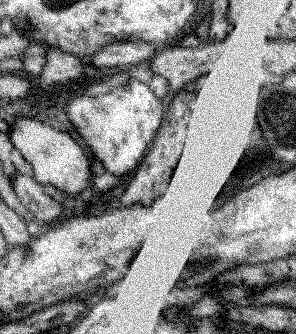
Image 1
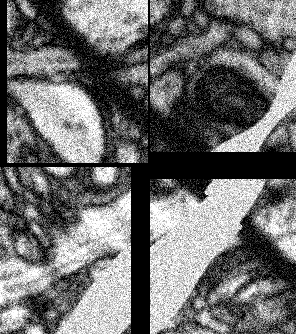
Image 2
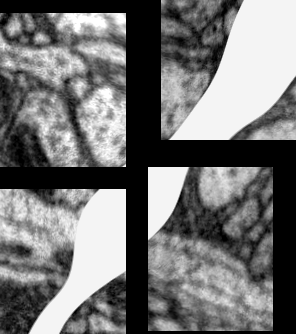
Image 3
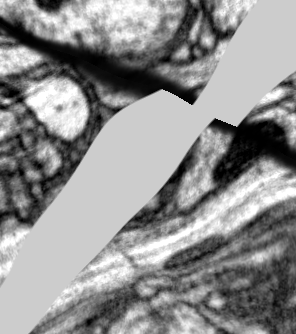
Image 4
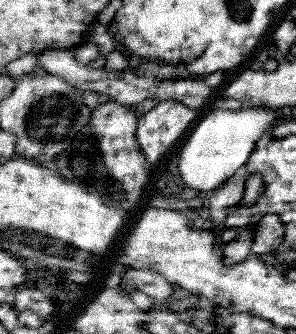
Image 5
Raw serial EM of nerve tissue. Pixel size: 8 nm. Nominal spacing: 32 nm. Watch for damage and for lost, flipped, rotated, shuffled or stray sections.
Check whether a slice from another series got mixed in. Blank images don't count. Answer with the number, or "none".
none

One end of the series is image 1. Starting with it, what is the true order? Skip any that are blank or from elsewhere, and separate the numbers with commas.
1, 3, 4, 5, 2

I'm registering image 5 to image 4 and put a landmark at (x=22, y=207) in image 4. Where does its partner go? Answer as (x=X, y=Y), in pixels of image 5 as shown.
(x=242, y=249)

